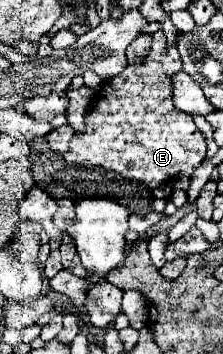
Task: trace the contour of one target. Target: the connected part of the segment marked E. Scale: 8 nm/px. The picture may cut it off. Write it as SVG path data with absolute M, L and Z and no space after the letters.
M163 30L155 32L153 44L149 48L149 56L143 66L127 66L119 76L103 82L97 88L95 108L85 116L85 132L71 138L65 160L85 168L103 168L109 172L117 172L125 178L139 180L149 188L157 188L179 174L193 176L197 166L205 158L207 142L205 136L197 130L193 118L177 110L173 104L173 88L171 88L173 74L181 70L183 70L183 62L177 50L177 40L171 46L167 46L165 32Z

